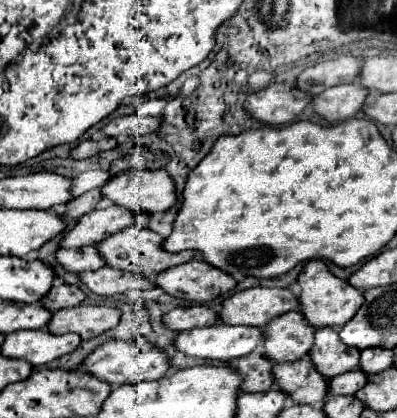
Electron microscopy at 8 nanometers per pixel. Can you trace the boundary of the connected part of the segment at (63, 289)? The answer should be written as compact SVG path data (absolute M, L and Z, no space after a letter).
M55 284L41 300L39 304L43 308L47 308L49 312L55 312L55 310L61 310L61 308L71 308L71 306L77 306L81 300L85 298L85 294L77 288L77 286L69 286L69 284Z

